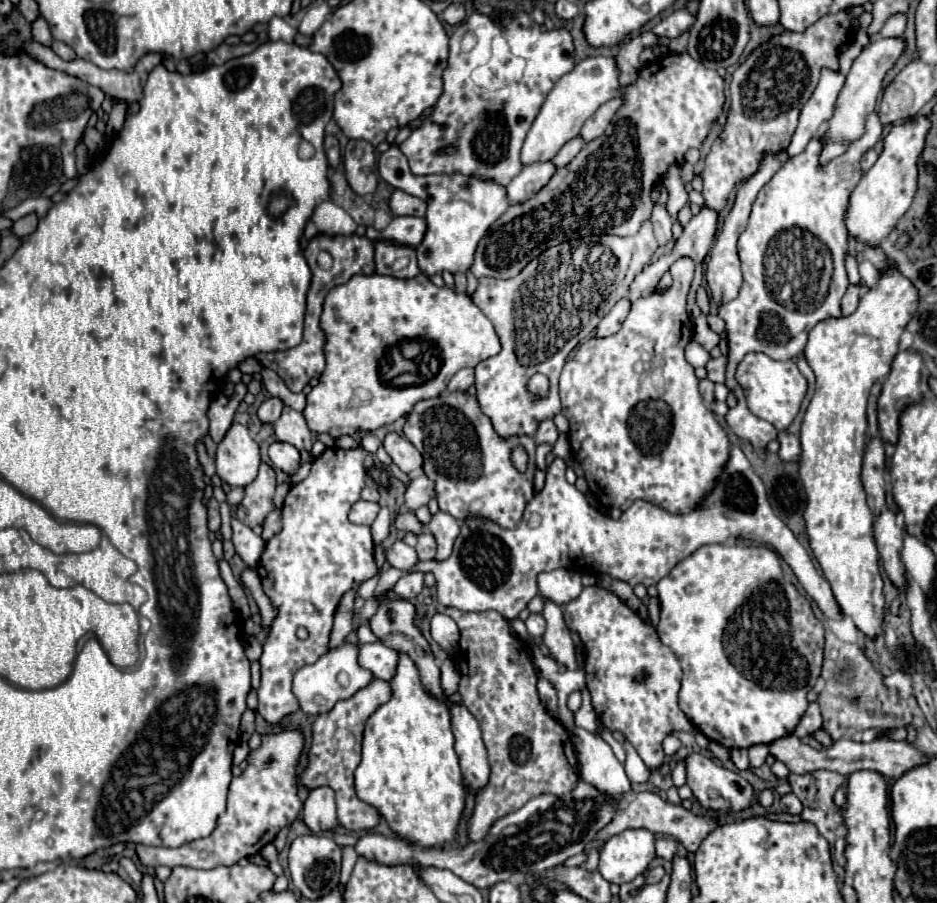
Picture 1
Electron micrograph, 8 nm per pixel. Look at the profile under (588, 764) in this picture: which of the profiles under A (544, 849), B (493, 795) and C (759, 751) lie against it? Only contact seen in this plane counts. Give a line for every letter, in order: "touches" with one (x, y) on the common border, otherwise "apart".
A: touches (600, 791)
B: touches (575, 755)
C: apart

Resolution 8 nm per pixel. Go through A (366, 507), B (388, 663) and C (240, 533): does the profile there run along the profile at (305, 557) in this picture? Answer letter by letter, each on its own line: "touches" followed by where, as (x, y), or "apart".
A: touches (351, 520)
B: apart
C: touches (260, 555)

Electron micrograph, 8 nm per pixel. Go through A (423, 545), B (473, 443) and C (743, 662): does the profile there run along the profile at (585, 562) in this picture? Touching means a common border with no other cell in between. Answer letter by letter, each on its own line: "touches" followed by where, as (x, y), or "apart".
A: touches (427, 559)
B: touches (498, 524)
C: touches (688, 556)

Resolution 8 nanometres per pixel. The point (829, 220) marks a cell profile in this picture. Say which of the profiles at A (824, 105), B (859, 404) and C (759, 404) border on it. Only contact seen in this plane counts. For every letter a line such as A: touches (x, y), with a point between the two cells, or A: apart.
A: touches (804, 149)
B: touches (814, 326)
C: touches (748, 406)

